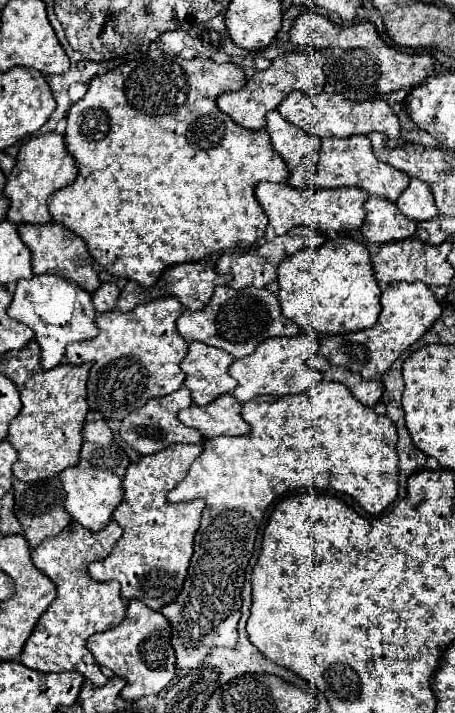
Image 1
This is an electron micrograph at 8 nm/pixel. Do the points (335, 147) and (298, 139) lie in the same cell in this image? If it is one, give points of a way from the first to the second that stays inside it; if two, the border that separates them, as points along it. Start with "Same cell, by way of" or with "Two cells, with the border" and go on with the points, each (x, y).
Two cells, with the border (309, 186), (310, 177), (312, 177), (312, 175), (316, 172), (316, 167), (319, 161), (321, 139)

